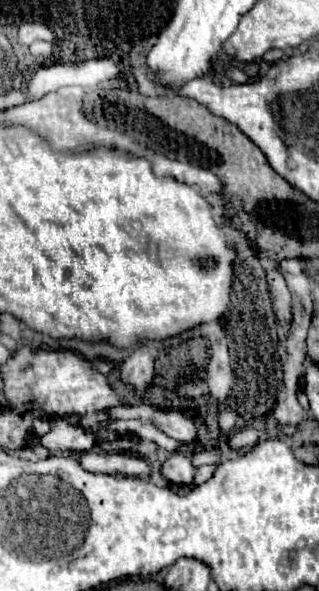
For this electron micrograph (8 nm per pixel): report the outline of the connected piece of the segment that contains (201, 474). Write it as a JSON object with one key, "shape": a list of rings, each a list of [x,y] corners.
{"shape":[[[204,465],[197,469],[195,478],[193,480],[194,485],[200,485],[210,479],[213,473],[216,471],[216,465]]]}

